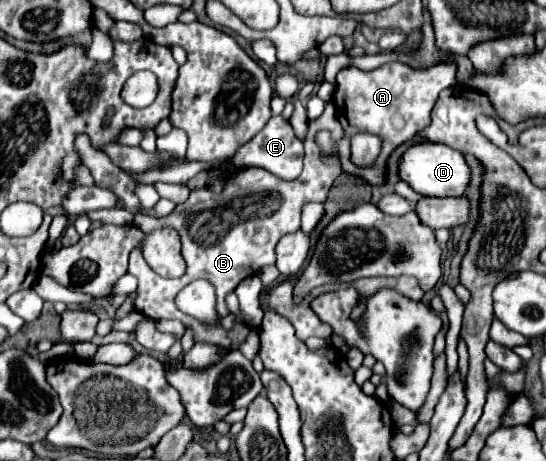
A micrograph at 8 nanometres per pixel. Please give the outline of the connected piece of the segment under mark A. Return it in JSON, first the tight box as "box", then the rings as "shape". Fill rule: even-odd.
{"box":[333,61,457,183],"shape":[[[399,61],[385,63],[377,67],[375,71],[361,71],[351,65],[337,73],[337,89],[333,99],[337,107],[341,109],[341,125],[345,131],[345,143],[357,133],[373,133],[381,139],[381,153],[377,161],[371,167],[365,167],[363,171],[359,171],[363,179],[367,179],[369,183],[383,181],[385,161],[389,153],[431,123],[429,113],[439,93],[457,83],[455,75],[457,75],[457,63],[439,63],[435,67],[417,71]],[[343,73],[353,73],[353,77],[349,75],[349,81],[345,83]]]}

